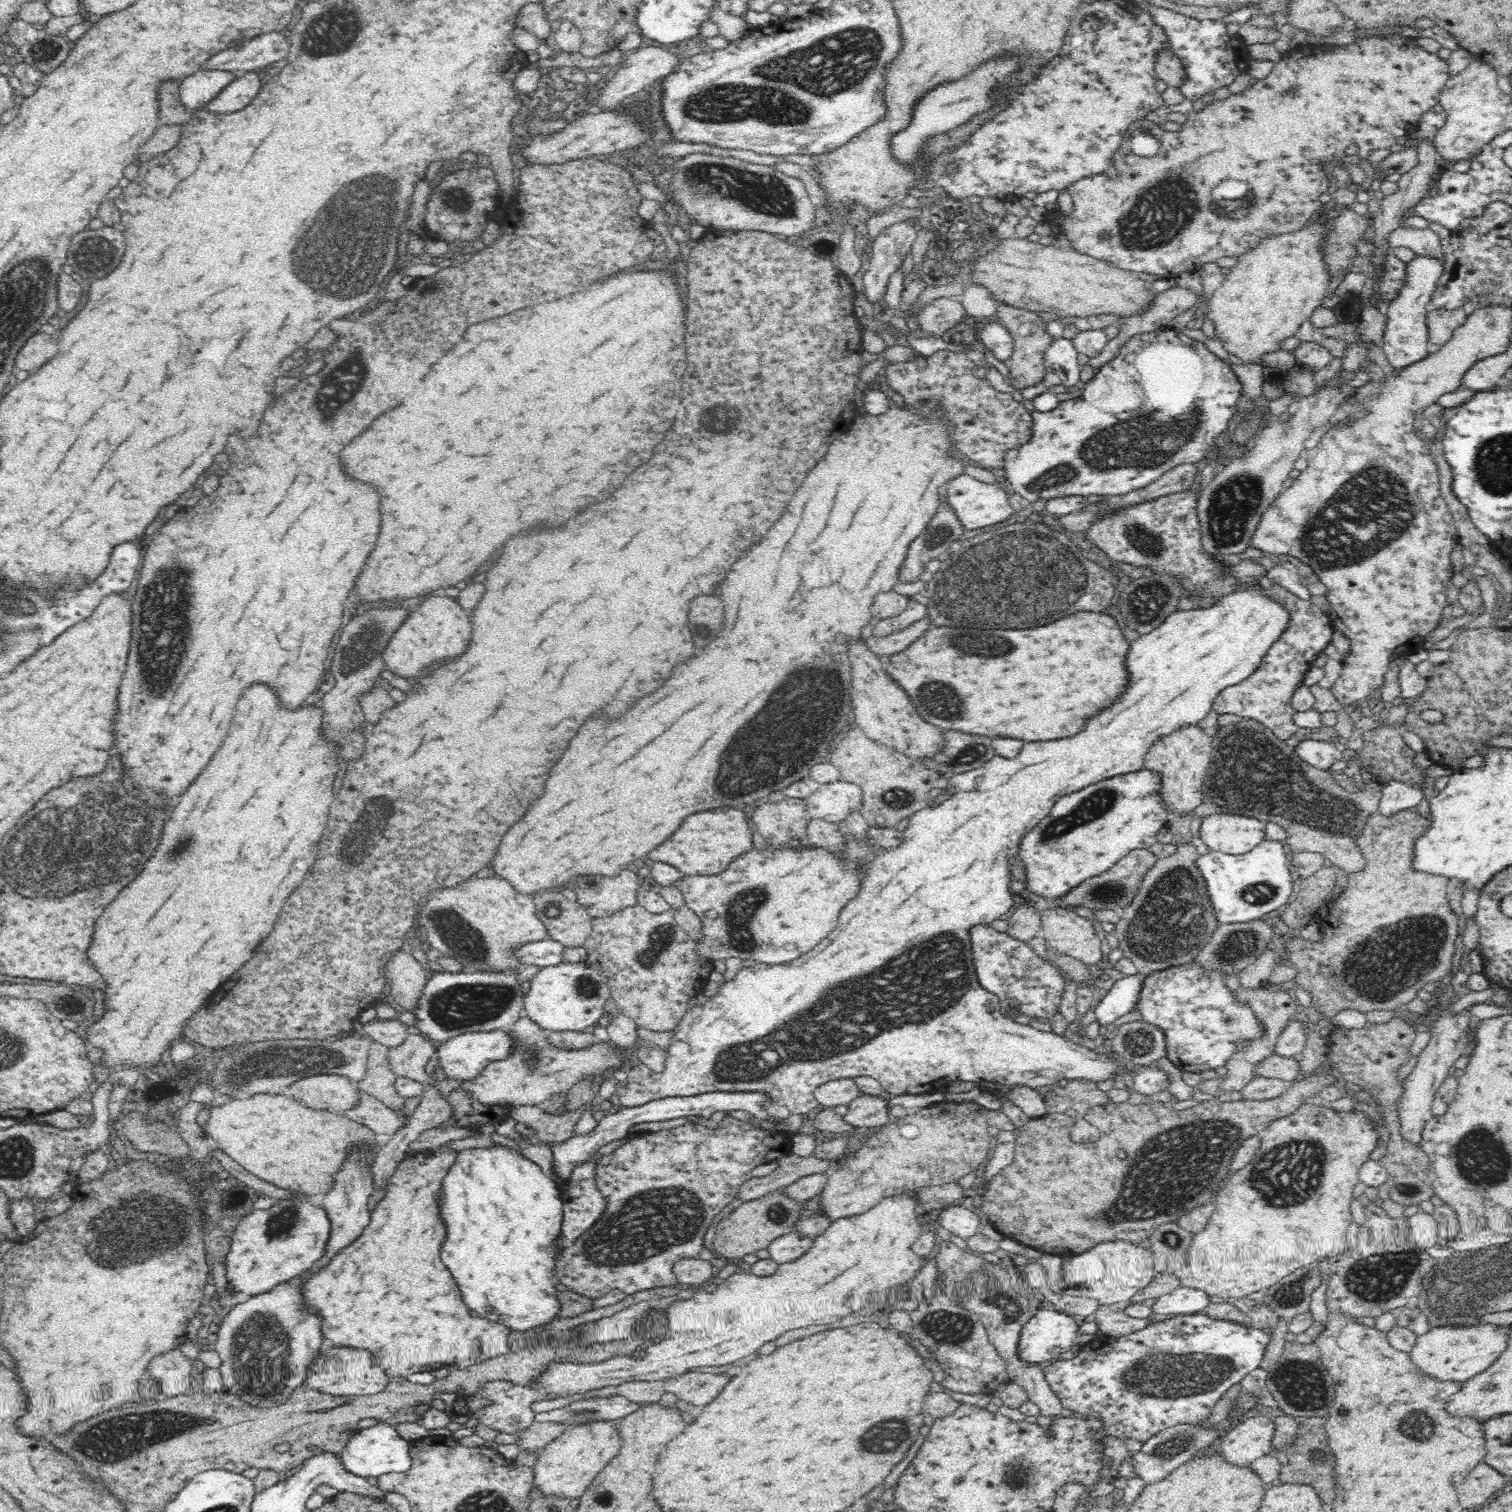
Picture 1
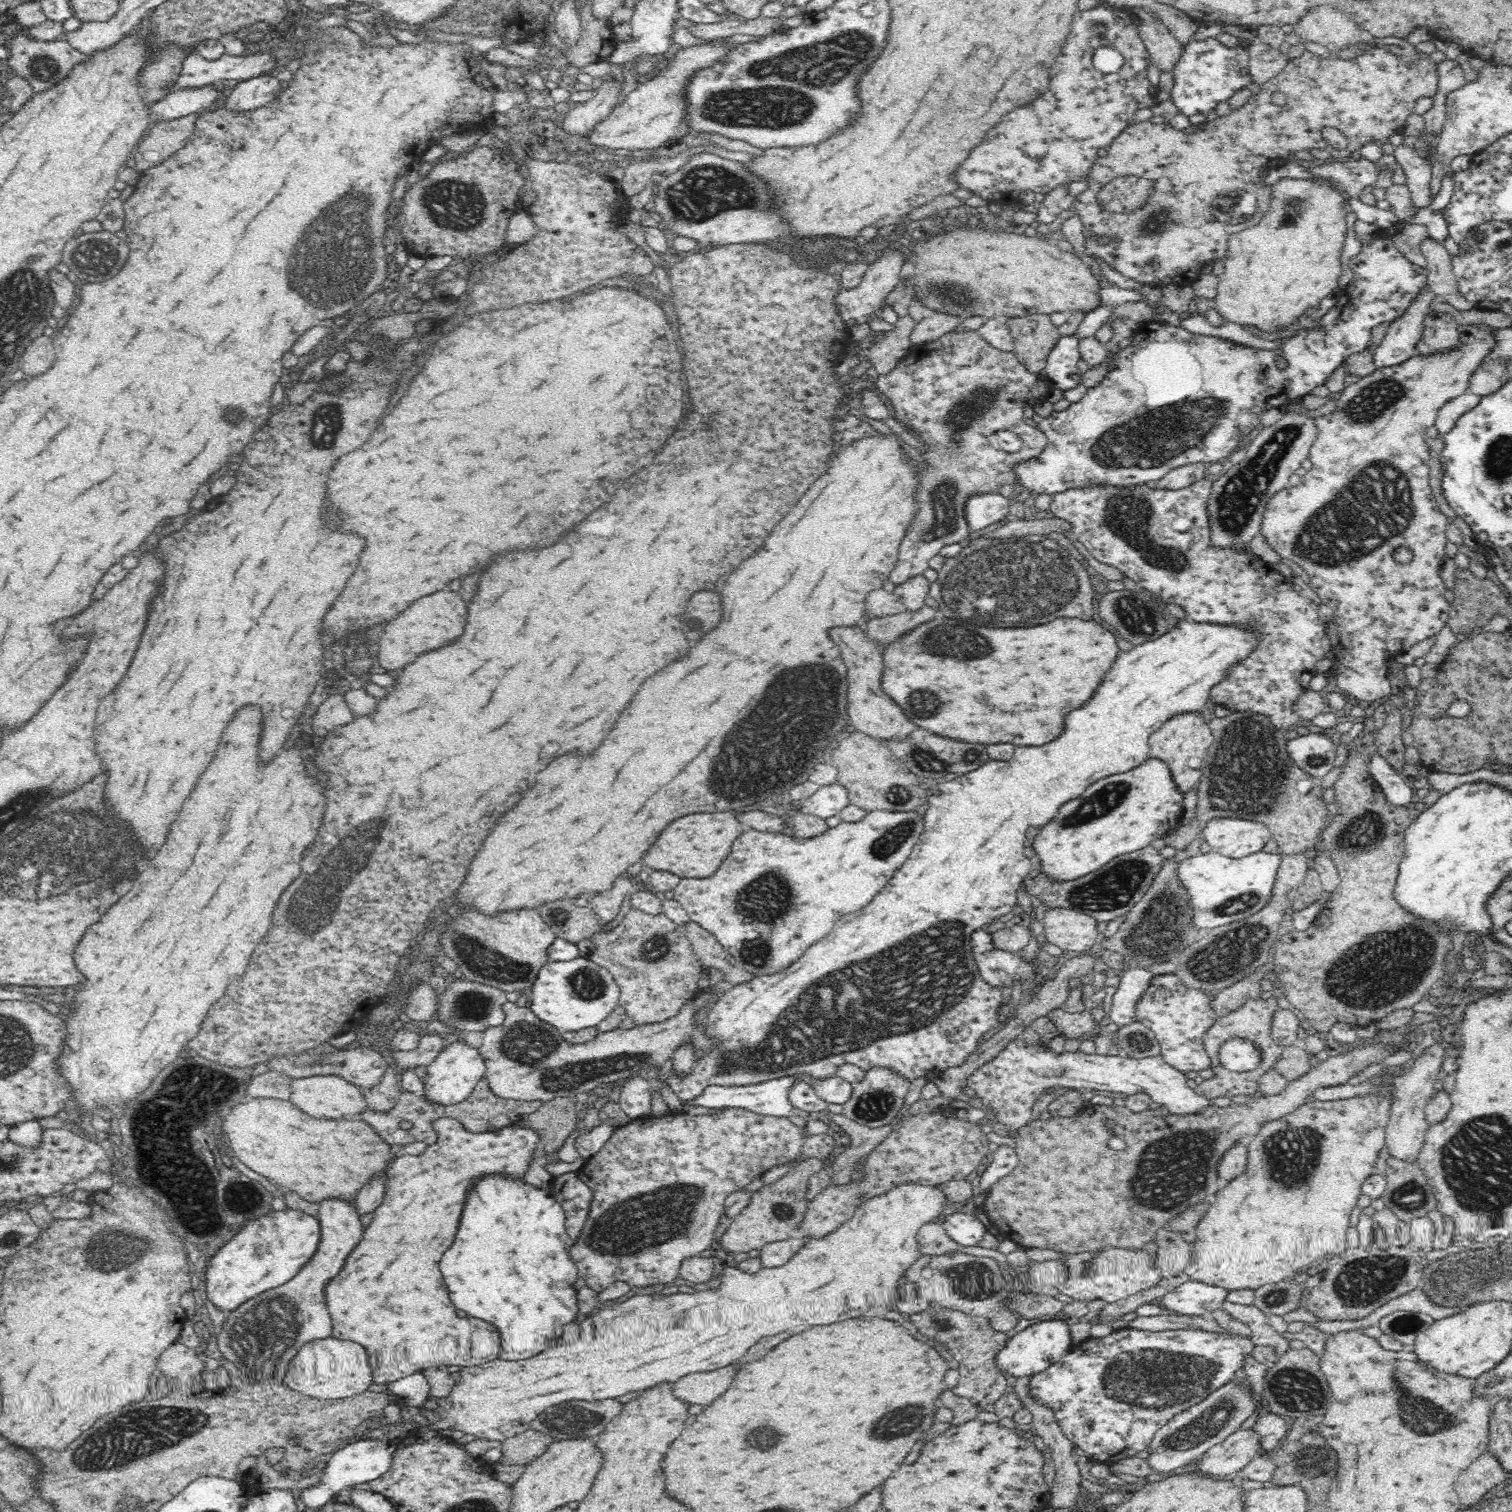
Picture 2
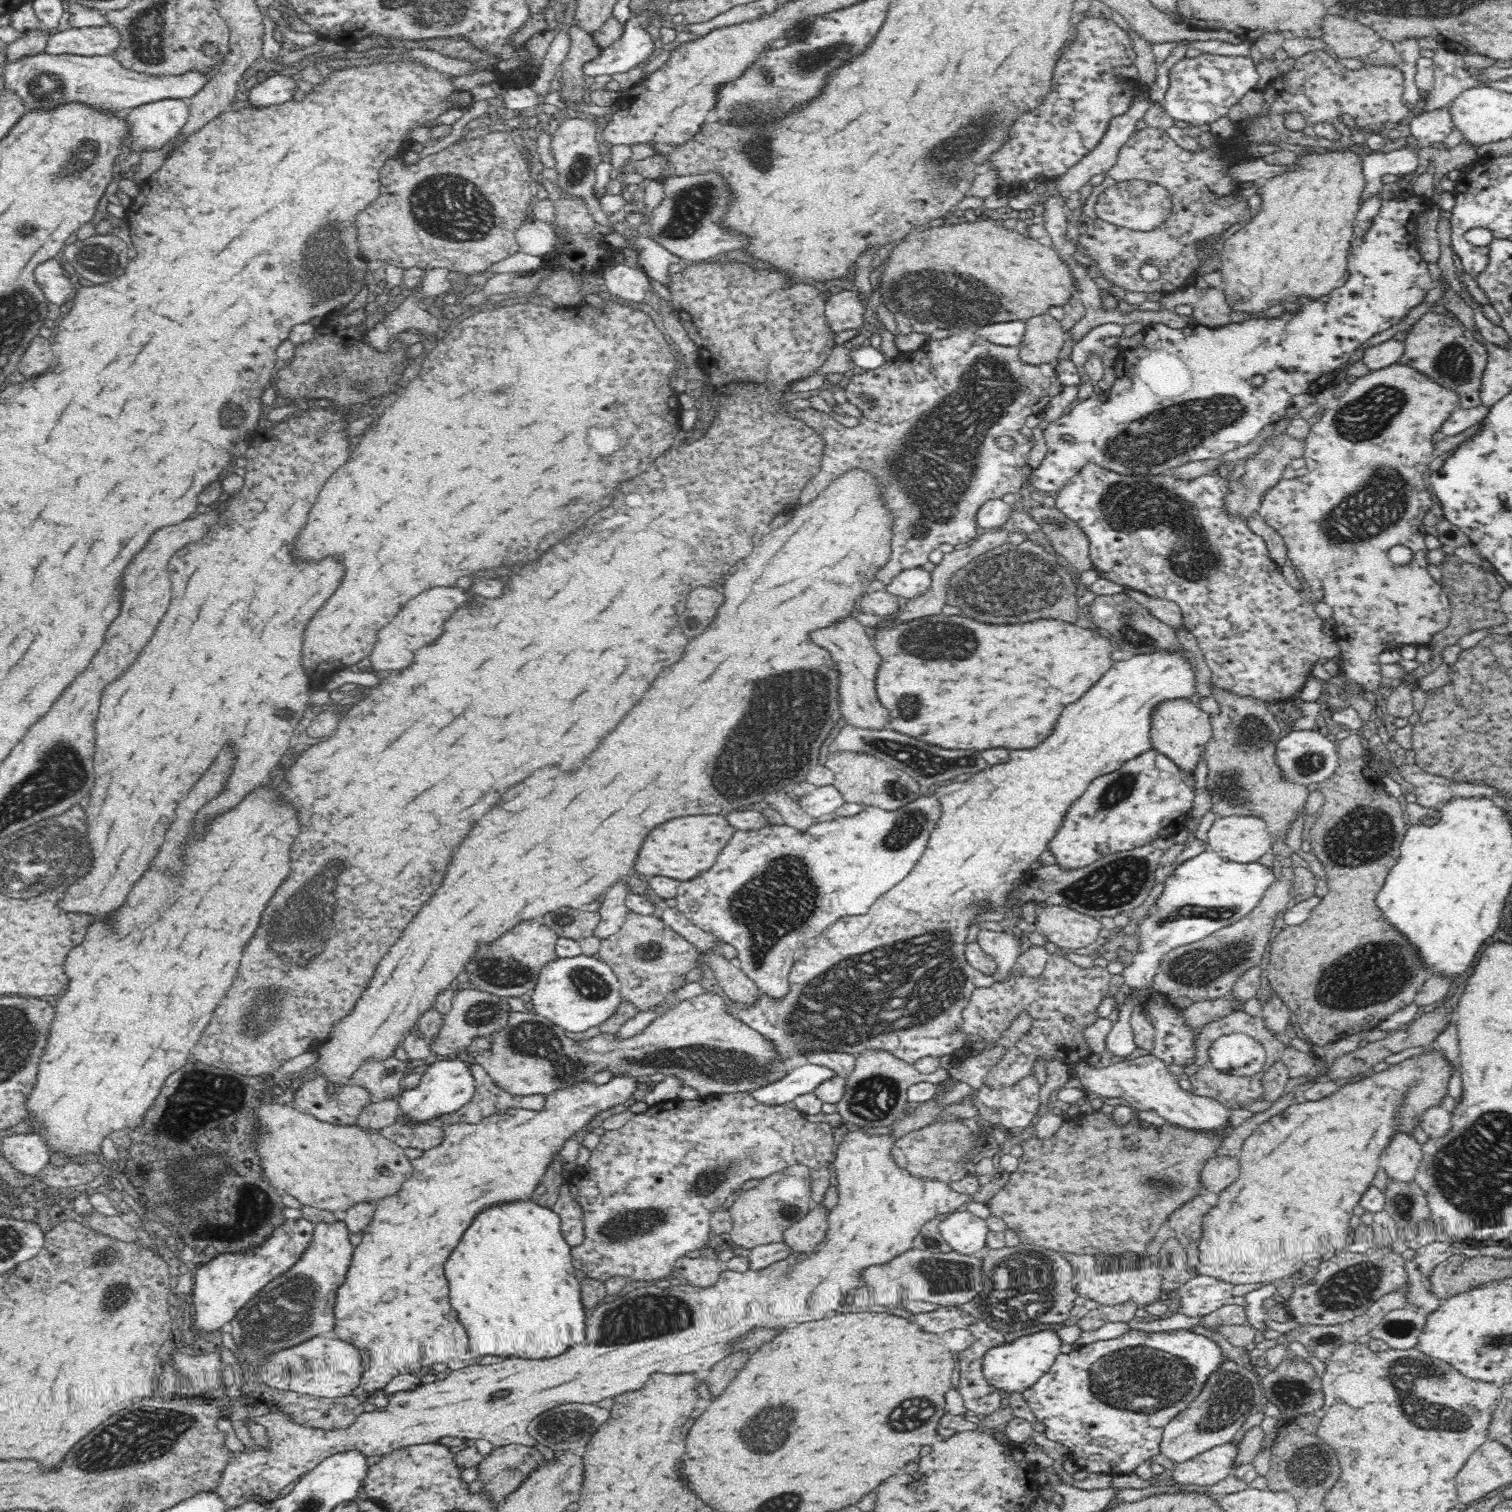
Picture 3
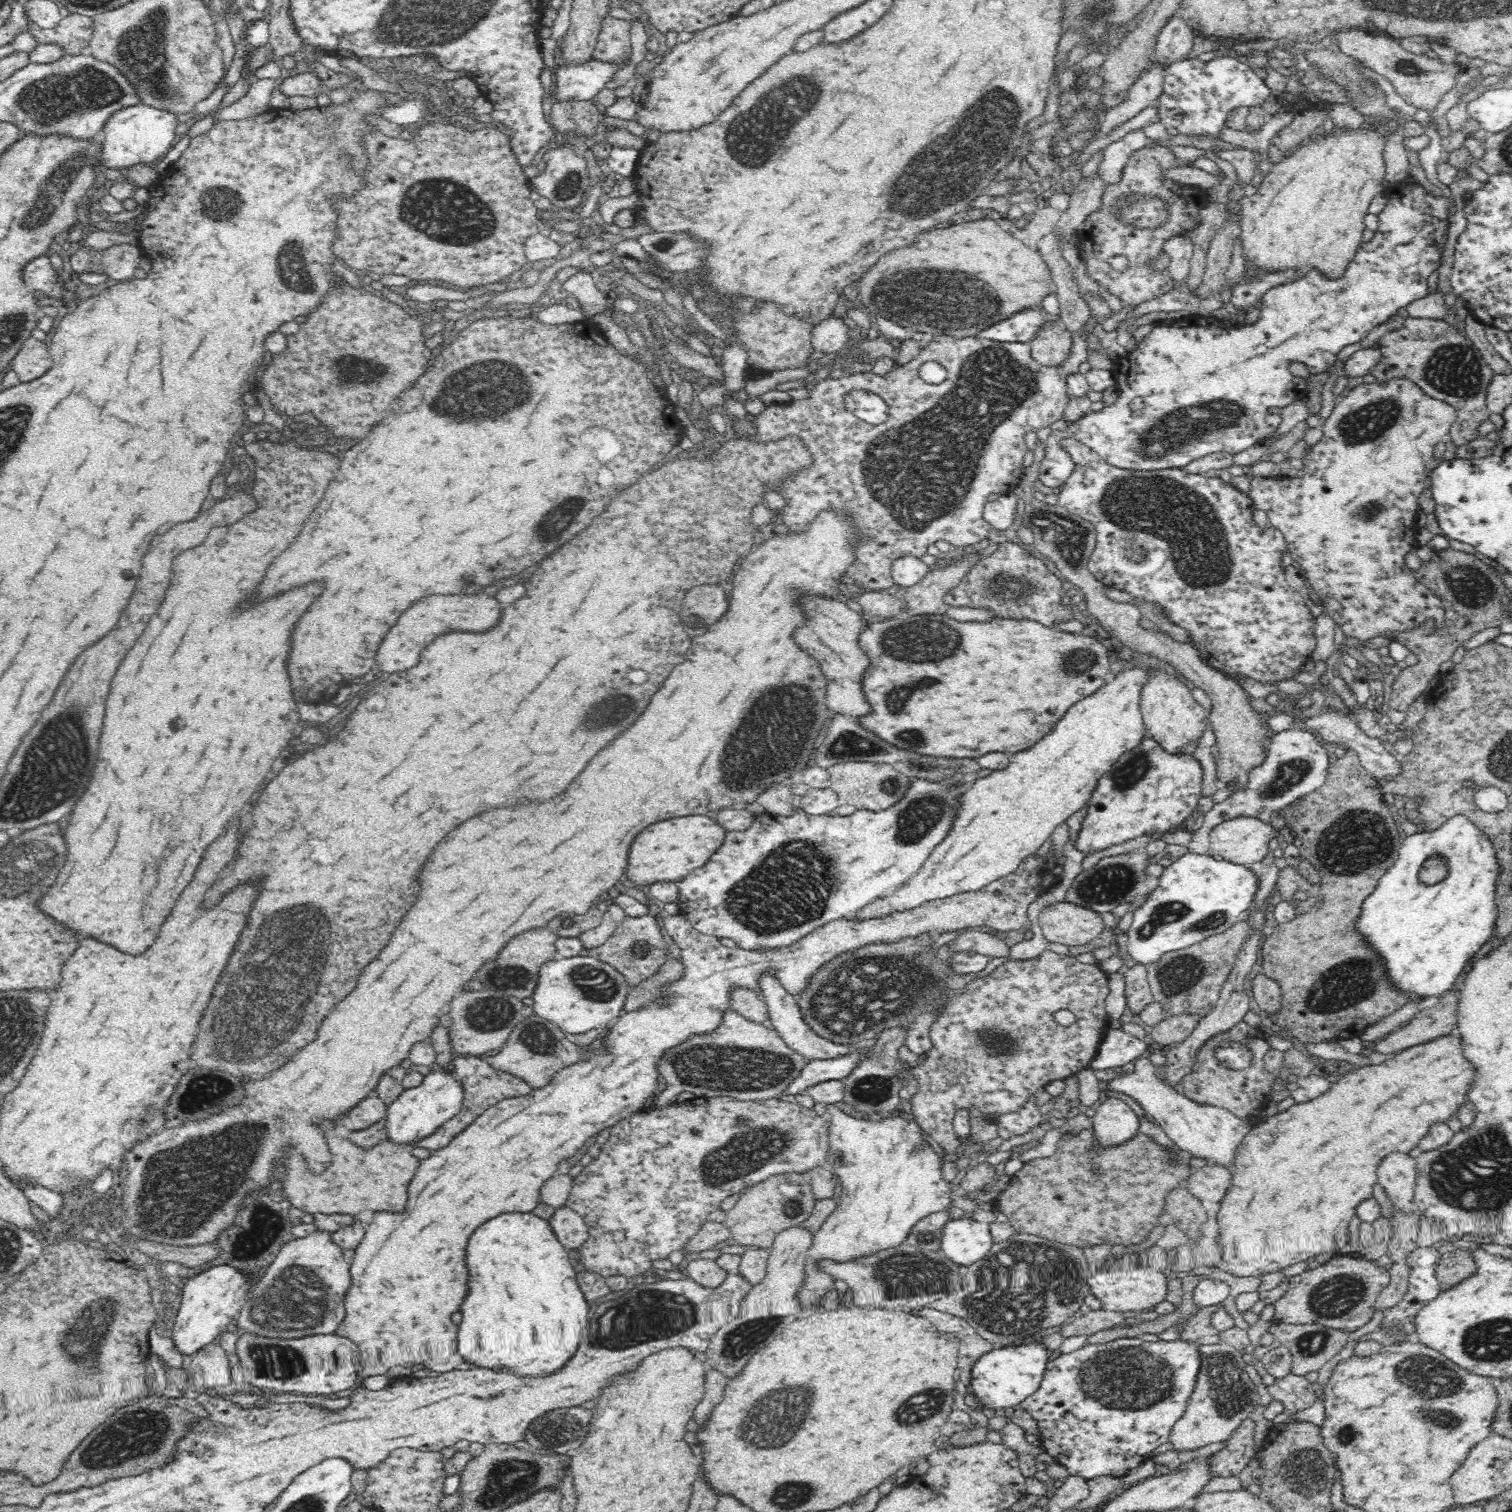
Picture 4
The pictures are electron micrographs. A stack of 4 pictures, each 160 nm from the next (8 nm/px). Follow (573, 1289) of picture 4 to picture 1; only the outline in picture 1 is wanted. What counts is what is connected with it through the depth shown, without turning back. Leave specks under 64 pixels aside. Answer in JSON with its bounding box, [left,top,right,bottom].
[435,1144,564,1332]

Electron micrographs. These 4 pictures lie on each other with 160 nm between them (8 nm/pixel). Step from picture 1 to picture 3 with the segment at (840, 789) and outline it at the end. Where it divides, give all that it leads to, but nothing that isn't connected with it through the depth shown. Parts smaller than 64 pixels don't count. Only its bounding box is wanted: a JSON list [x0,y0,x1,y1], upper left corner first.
[796,784,845,820]

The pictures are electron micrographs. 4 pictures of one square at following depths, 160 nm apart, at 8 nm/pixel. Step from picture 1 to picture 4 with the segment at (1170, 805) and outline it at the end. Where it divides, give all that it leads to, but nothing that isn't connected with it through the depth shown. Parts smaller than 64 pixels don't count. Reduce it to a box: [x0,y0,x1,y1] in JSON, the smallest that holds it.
[1141,669,1210,755]

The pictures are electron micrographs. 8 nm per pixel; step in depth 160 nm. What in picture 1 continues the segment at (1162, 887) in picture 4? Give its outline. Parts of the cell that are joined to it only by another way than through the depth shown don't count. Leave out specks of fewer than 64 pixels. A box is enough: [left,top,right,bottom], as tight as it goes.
[1094,839,1294,1026]

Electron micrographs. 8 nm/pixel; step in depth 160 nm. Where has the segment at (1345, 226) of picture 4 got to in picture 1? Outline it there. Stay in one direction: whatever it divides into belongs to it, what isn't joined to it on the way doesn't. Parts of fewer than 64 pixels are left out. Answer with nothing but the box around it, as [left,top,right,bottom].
[1206,221,1329,366]

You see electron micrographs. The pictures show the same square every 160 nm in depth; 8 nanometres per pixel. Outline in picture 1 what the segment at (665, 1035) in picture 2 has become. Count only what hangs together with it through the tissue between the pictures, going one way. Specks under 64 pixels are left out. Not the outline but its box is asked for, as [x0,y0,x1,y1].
[455,1015,633,1106]

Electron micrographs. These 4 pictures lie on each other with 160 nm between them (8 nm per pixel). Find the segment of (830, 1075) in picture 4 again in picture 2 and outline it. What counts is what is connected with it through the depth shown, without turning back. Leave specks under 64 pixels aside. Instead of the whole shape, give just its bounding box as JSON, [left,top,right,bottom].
[682,1078,793,1118]

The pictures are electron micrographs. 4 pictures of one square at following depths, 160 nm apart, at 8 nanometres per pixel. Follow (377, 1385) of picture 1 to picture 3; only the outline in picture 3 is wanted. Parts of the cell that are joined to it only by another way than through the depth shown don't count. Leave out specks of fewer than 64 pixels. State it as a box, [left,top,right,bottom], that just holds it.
[255,1335,362,1399]

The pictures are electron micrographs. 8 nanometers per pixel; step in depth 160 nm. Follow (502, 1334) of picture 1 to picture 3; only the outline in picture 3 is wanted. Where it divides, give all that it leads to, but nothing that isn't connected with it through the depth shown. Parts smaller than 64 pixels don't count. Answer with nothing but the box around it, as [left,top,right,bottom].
[333,1076,641,1392]

